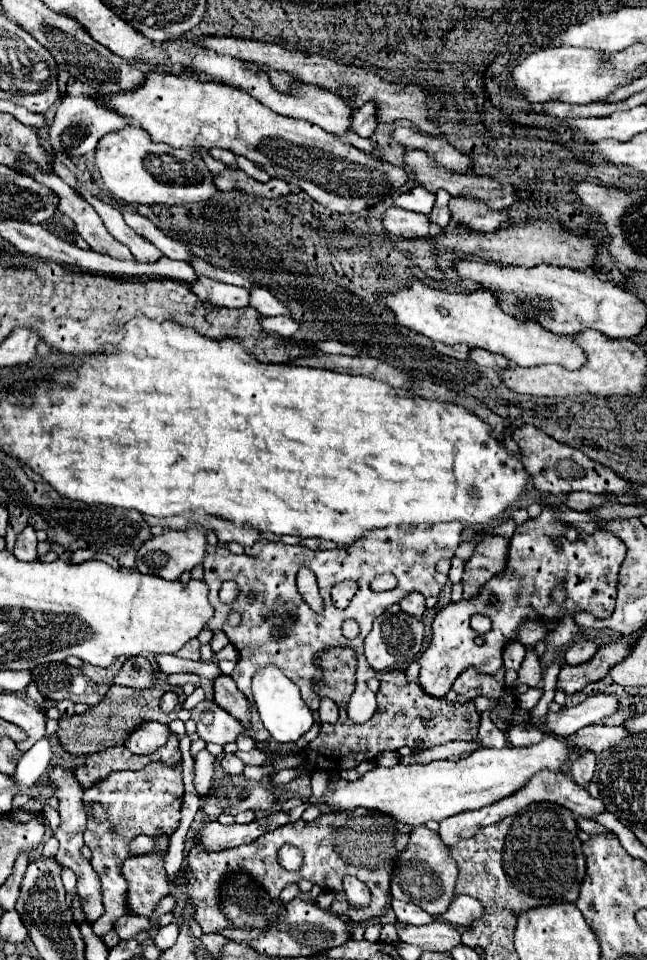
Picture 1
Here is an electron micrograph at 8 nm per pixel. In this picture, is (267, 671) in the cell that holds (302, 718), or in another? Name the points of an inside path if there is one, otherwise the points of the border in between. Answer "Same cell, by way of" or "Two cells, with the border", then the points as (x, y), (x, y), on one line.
Same cell, by way of (272, 702)

